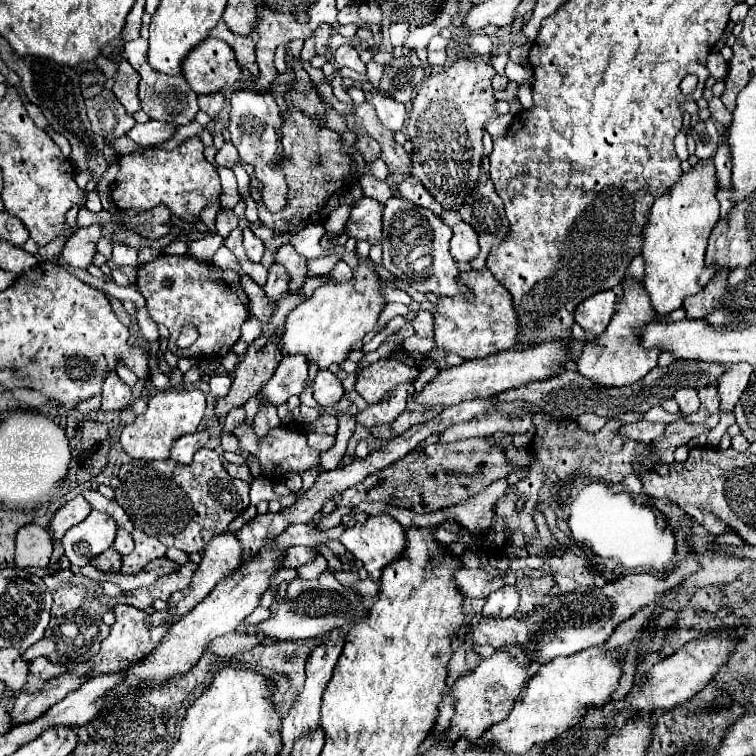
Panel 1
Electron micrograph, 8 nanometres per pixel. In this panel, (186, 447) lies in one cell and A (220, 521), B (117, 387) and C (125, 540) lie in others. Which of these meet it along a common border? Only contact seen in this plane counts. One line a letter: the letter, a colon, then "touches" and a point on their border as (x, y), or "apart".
A: touches (187, 463)
B: apart
C: apart

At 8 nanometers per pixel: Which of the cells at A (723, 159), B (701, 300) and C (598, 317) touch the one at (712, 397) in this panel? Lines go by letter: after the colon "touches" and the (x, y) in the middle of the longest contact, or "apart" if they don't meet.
A: apart
B: apart
C: apart

